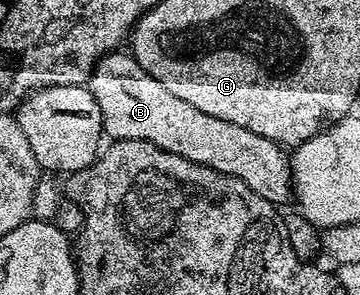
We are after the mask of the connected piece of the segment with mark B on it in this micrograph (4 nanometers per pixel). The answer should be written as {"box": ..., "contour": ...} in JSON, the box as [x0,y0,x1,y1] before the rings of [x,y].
{"box":[88,52,294,207],"contour":[[[122,52],[106,54],[94,66],[88,82],[89,91],[100,107],[102,128],[107,138],[115,141],[127,141],[127,139],[147,141],[164,151],[172,151],[172,155],[180,155],[184,159],[200,163],[229,177],[240,179],[240,183],[252,187],[252,191],[256,191],[260,199],[268,199],[268,203],[279,207],[286,207],[289,201],[291,204],[294,197],[294,172],[290,170],[292,157],[283,146],[277,145],[272,139],[256,135],[244,127],[236,127],[236,123],[228,123],[224,119],[216,119],[216,115],[204,115],[204,111],[196,111],[192,103],[184,103],[184,99],[172,95],[172,91],[168,91],[164,83],[152,79],[152,75],[145,73],[129,52]]]}

